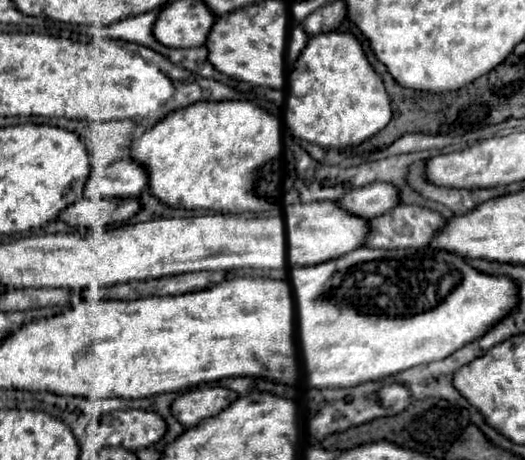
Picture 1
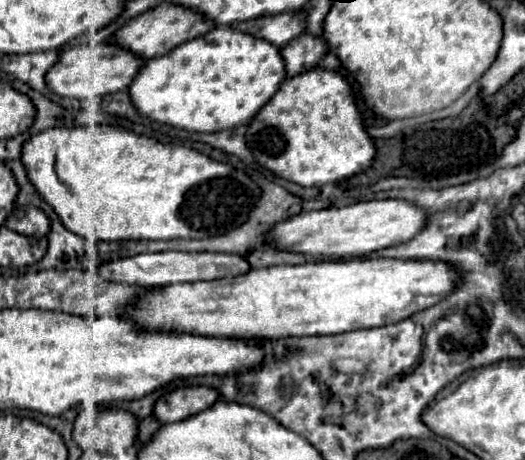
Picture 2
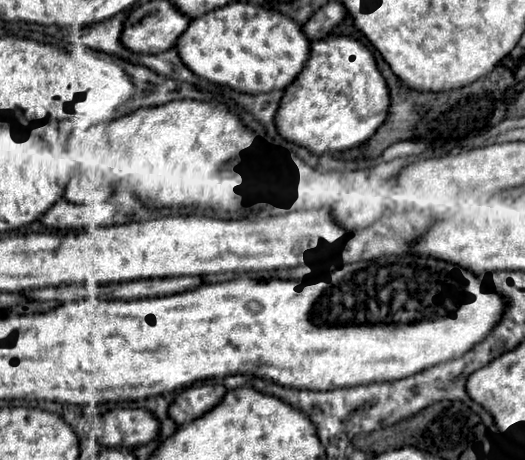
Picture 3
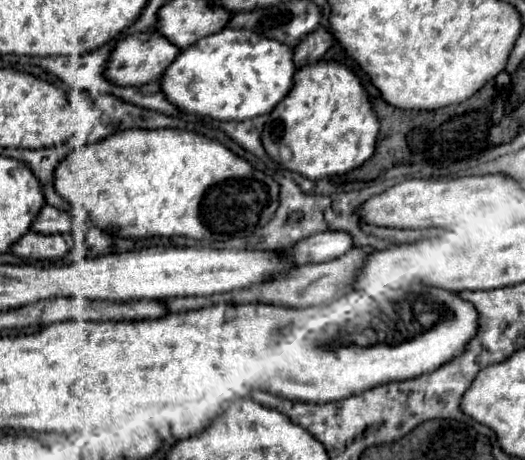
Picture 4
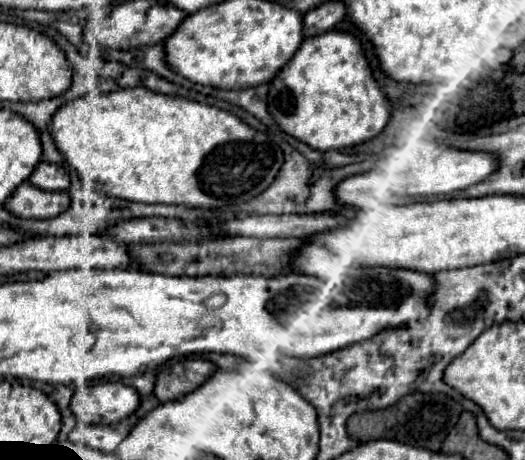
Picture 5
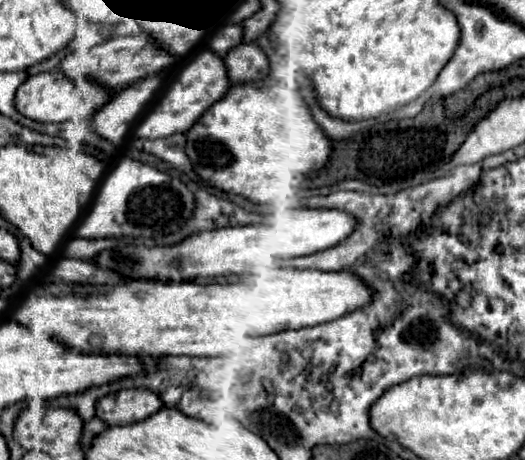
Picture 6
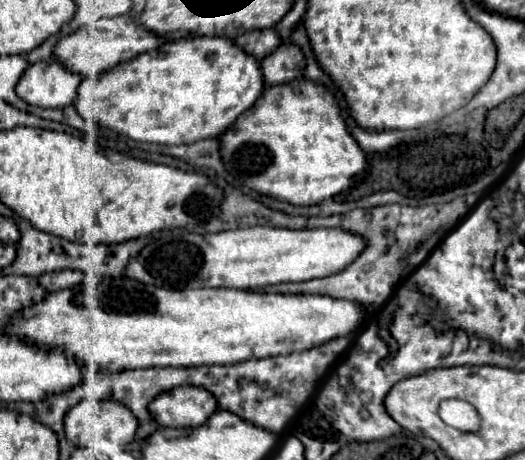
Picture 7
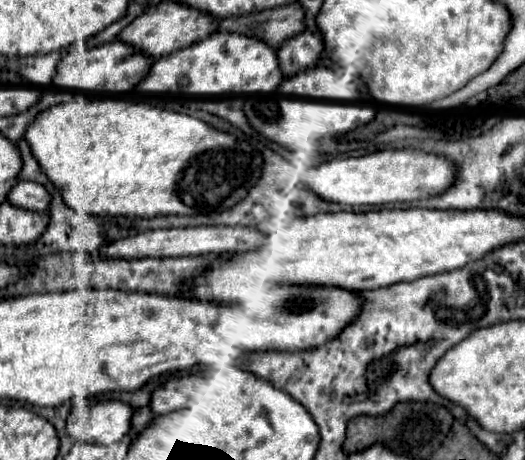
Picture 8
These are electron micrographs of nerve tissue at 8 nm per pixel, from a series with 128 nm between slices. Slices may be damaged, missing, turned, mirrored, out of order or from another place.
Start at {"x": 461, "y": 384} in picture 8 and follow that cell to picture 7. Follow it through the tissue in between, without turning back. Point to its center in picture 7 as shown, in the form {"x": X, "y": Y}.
{"x": 515, "y": 406}

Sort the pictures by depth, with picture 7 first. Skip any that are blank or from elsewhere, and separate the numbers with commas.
7, 6, 2, 8, 5, 4, 3, 1

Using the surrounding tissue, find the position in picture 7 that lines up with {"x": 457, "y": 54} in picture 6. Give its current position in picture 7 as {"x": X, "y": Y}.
{"x": 503, "y": 64}

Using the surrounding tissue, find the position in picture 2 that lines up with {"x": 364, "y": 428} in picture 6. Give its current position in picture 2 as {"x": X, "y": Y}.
{"x": 411, "y": 428}

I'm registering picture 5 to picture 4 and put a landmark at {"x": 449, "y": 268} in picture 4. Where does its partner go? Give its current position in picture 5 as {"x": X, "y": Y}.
{"x": 452, "y": 240}

